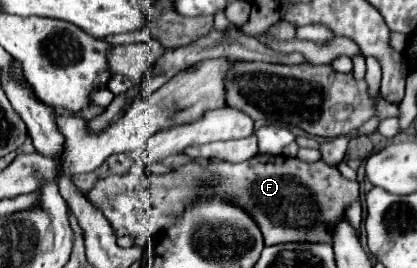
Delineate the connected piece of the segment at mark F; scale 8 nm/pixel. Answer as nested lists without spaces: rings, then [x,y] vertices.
[[[258,154],[244,162],[220,162],[210,160],[210,164],[198,164],[190,162],[186,166],[176,168],[170,174],[122,174],[122,176],[106,176],[104,180],[98,180],[98,184],[92,188],[88,198],[104,212],[108,222],[112,224],[116,236],[132,234],[136,236],[138,246],[146,246],[148,238],[154,236],[160,230],[170,228],[180,220],[180,216],[192,208],[196,202],[208,198],[220,198],[226,200],[238,208],[242,208],[260,228],[264,236],[266,246],[274,244],[286,244],[286,242],[324,242],[332,244],[332,232],[336,224],[340,224],[346,218],[346,210],[352,202],[358,202],[358,182],[346,180],[338,168],[326,164],[326,162],[304,162],[300,158],[290,156],[266,156]]]

